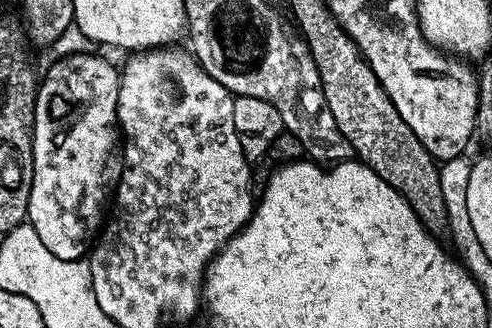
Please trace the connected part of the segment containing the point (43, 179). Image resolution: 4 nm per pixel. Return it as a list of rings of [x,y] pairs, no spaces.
[[[92,53],[69,54],[53,61],[48,76],[45,80],[43,77],[36,92],[34,184],[27,221],[46,248],[60,260],[78,261],[89,253],[89,243],[101,233],[104,209],[107,206],[109,209],[122,173],[122,134],[116,120],[121,71]]]

